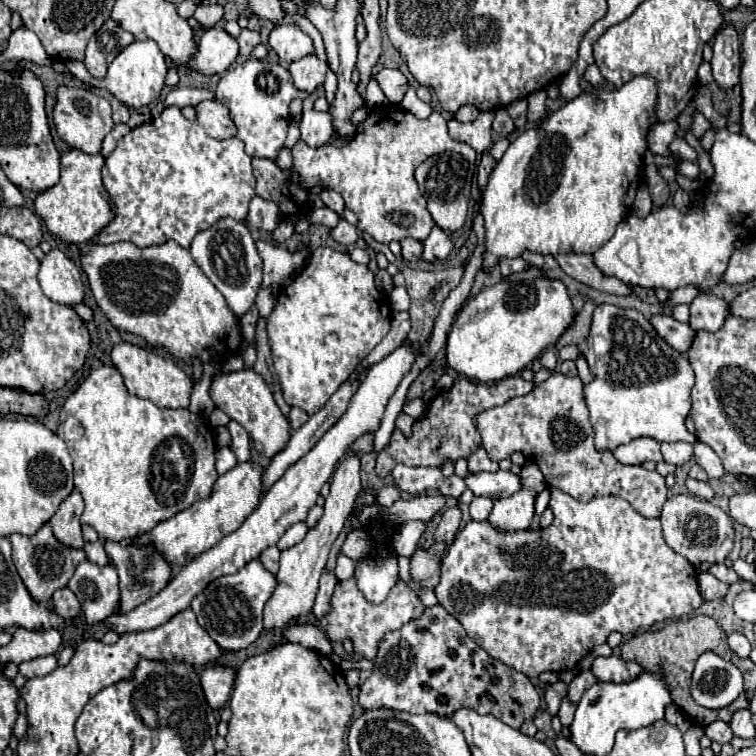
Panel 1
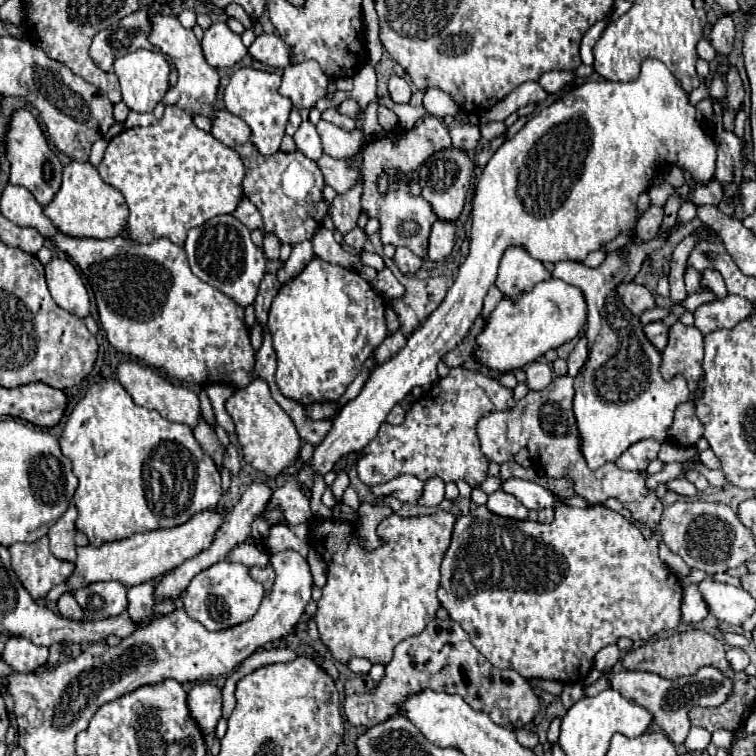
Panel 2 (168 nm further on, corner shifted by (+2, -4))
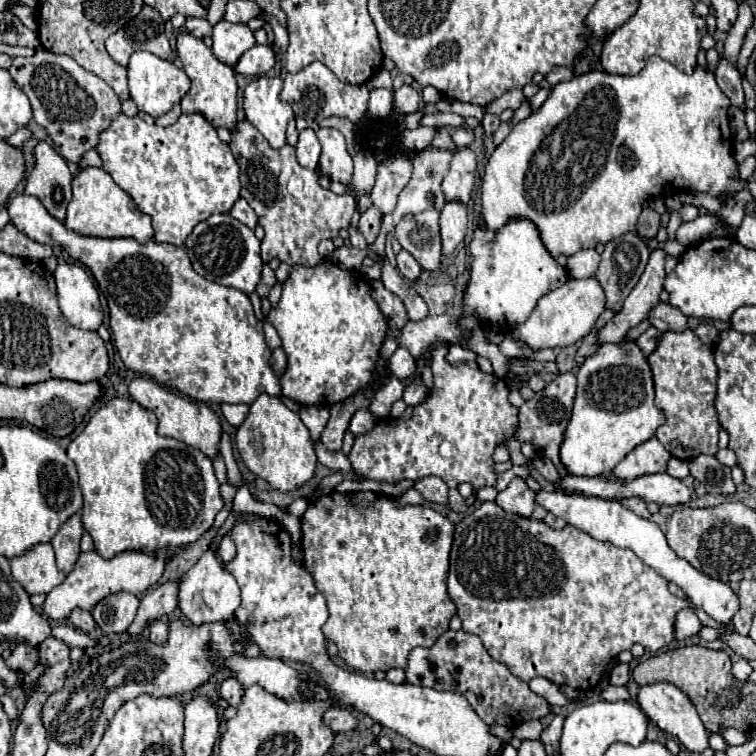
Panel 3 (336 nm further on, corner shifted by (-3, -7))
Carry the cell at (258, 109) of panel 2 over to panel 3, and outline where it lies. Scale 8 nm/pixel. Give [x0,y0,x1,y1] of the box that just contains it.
[244,76,294,148]

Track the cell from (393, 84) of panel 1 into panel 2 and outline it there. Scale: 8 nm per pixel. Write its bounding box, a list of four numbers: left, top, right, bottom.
[389,75,411,103]

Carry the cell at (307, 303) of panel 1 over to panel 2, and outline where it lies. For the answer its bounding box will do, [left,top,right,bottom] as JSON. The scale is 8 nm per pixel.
[267,257,386,405]

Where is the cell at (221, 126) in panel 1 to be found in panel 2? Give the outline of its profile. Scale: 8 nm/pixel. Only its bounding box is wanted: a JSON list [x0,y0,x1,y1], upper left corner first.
[211,111,329,245]

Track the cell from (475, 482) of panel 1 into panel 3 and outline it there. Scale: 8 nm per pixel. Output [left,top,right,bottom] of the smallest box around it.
[536,490,738,622]

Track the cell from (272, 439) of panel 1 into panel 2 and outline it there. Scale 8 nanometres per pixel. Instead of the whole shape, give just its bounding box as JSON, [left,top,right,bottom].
[225,379,301,479]

